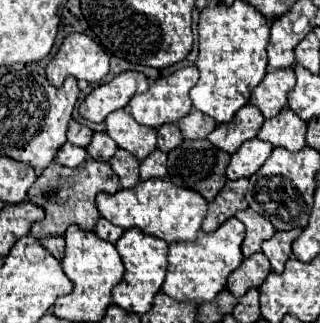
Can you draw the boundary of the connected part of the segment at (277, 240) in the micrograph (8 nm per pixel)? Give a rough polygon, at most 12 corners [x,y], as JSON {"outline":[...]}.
{"outline":[[302,230],[276,232],[262,244],[272,270],[282,272]]}

